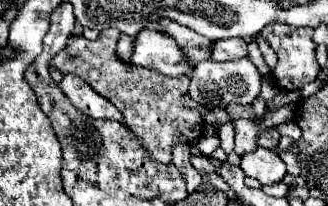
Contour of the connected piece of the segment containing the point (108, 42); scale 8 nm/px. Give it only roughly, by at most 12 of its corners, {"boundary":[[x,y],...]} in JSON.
{"boundary":[[118,31],[70,37],[50,59],[122,111],[160,163],[204,133],[186,75],[116,57]]}

